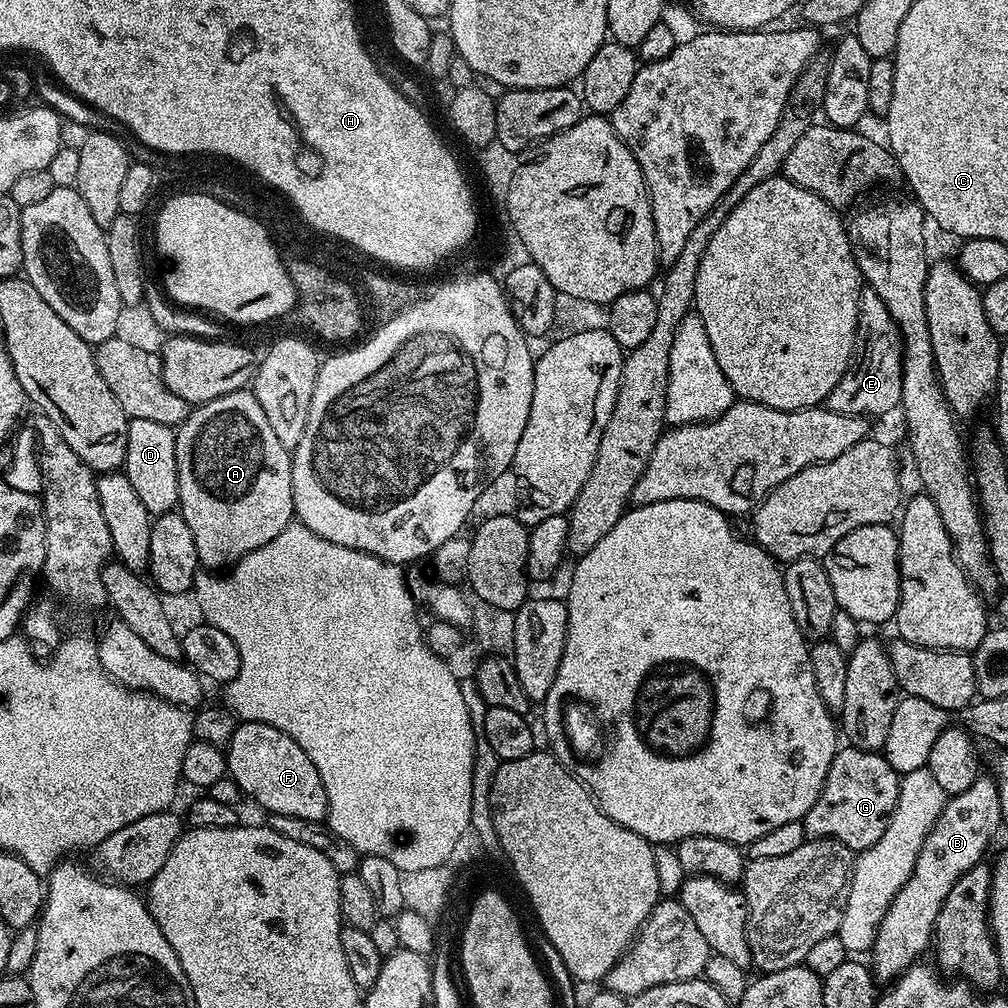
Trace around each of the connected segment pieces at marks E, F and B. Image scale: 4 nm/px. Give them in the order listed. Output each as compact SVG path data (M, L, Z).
M867 286L861 287L856 324L856 350L846 374L834 386L827 398L831 412L875 418L883 412L897 411L902 398L902 370L904 369L904 343L900 341L900 327L890 318L882 298Z
M245 720L237 723L234 738L230 738L226 749L227 775L244 791L245 797L261 804L268 814L286 814L303 820L323 821L328 815L328 799L314 770L314 762L306 758L306 750L294 742L282 730L266 726L262 722Z
M991 775L977 776L974 786L962 790L962 794L948 797L948 804L938 822L934 822L926 842L922 842L918 862L914 862L914 870L906 886L898 890L894 902L890 902L878 926L878 934L870 949L870 967L877 981L895 980L911 964L917 963L927 948L929 951L942 902L946 902L946 894L950 894L954 882L958 882L958 878L962 878L966 870L985 859L984 851L991 846L996 831L1004 823L998 786Z

